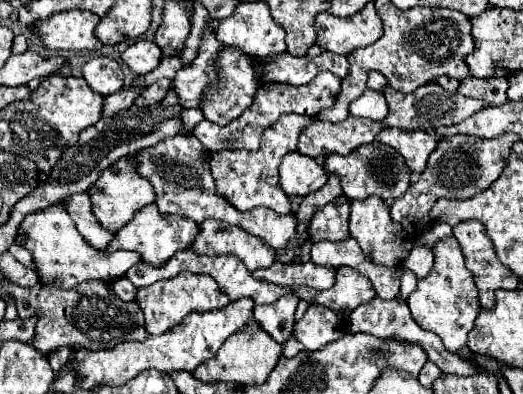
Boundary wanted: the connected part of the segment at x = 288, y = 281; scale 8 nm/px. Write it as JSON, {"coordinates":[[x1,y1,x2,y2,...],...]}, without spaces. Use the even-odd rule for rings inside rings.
{"coordinates":[[312,261,308,263,274,263,268,269,256,269,252,271,256,279,264,279,268,283,276,285,308,285,316,291,332,287,334,269,328,269,324,265,316,265]]}

